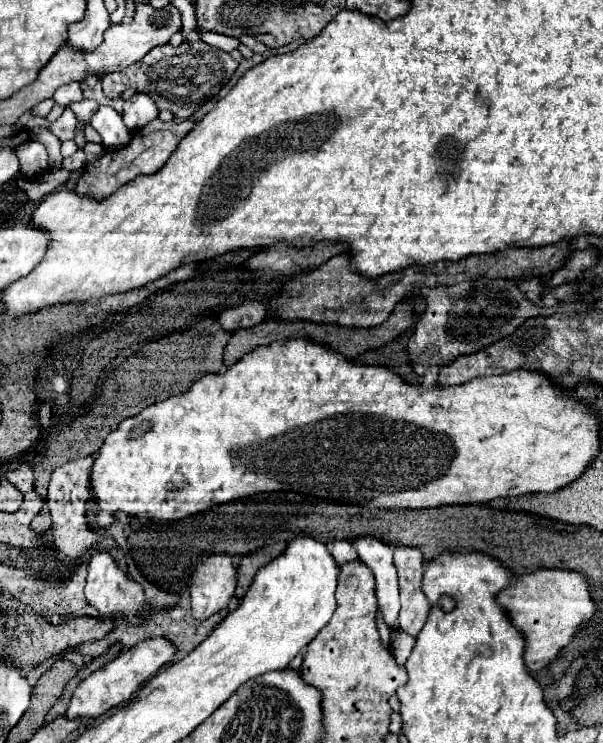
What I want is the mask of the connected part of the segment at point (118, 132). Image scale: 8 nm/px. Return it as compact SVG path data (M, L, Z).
M102 105L94 111L94 115L90 117L90 125L100 133L104 147L110 151L116 147L124 147L124 143L132 139L132 131L124 125L120 113L116 113L108 105Z

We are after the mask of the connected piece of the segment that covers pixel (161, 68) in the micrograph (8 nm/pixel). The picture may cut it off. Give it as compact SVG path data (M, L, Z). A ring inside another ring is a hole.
M200 39L184 41L178 47L172 47L170 43L160 45L148 51L144 57L150 57L150 63L146 59L126 67L124 71L102 75L100 79L104 95L114 99L120 97L126 89L136 89L140 93L150 95L158 109L168 109L178 119L192 117L192 113L200 109L202 103L206 103L214 93L222 89L222 85L228 83L228 79L234 75L238 67L238 63L226 51L212 47Z

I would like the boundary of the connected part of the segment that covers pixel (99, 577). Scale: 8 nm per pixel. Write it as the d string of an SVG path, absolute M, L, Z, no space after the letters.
M102 551L102 553L94 553L92 559L88 561L88 579L86 579L86 599L90 605L94 605L100 615L104 617L114 617L114 615L124 615L130 623L138 623L138 615L142 615L142 609L146 607L146 597L144 597L144 589L140 587L140 583L136 583L134 579L130 579L124 571L120 571L120 567L116 565L116 561L112 559L110 553Z

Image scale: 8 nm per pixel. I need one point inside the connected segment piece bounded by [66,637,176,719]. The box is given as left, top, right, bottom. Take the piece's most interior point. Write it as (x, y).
(117, 681)

